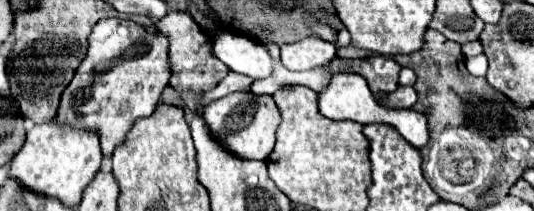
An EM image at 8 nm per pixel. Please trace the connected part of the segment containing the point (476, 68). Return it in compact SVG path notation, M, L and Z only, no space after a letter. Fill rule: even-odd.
M485 54L467 58L465 64L467 64L467 70L469 70L473 76L485 76L485 72L487 72L487 58L485 58Z

